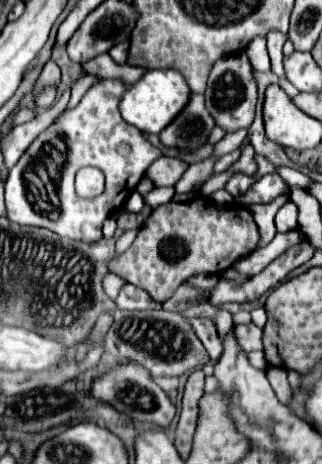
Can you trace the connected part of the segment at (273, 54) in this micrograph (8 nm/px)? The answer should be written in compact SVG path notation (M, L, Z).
M270 31L266 35L268 39L268 53L270 53L270 61L272 61L272 71L278 77L284 77L284 67L282 67L282 45L286 41L286 35L282 35L280 31Z

